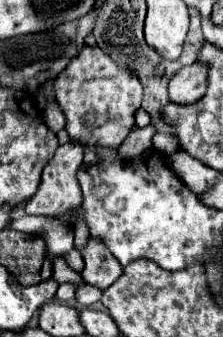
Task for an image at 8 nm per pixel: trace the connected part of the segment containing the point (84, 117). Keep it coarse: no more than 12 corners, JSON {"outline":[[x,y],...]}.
{"outline":[[98,47],[54,79],[68,135],[118,147],[143,87]]}

